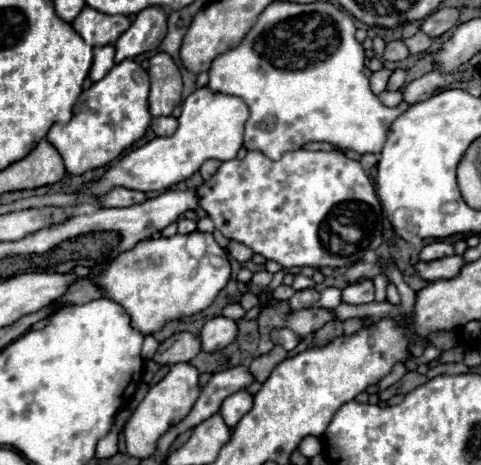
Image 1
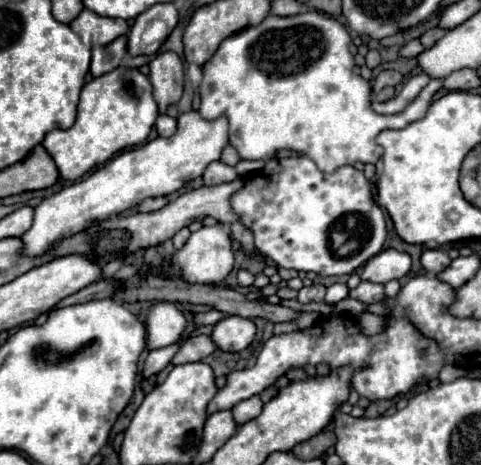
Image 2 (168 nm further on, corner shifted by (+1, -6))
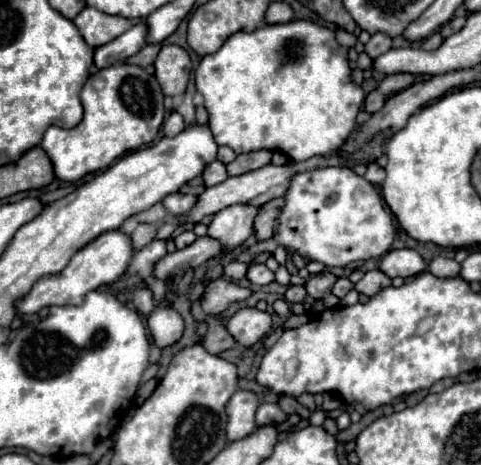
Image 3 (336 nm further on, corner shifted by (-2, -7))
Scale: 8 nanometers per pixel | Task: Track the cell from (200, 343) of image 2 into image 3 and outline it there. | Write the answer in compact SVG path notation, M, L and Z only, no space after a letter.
M203 315L203 319L207 321L207 335L201 339L201 345L205 347L207 353L219 355L221 351L235 347L235 339L227 333L227 329L223 327L223 323L219 323L217 317Z

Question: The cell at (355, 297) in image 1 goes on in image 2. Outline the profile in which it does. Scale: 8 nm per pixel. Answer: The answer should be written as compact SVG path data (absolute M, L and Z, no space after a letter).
M360 282L354 290L350 290L350 296L364 302L364 304L372 304L372 302L382 302L384 300L384 286L382 284L374 284L374 282Z

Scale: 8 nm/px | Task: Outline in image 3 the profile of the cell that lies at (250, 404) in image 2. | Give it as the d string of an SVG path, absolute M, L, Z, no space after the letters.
M261 399L261 405L259 405L259 409L257 409L257 413L255 413L255 423L257 423L257 427L261 427L261 425L277 425L277 423L281 423L281 421L285 421L287 419L287 415L279 409L279 405L277 403L267 403L267 401L263 401Z

